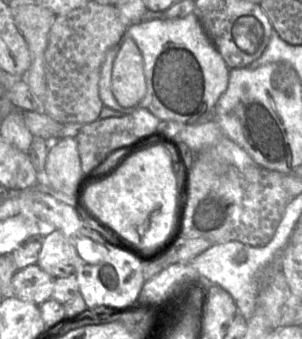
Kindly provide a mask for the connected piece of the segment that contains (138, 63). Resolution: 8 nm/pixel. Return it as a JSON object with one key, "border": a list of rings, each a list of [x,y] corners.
{"border":[[[123,38],[118,48],[112,67],[112,92],[122,107],[133,107],[147,92],[143,57],[130,38]]]}

